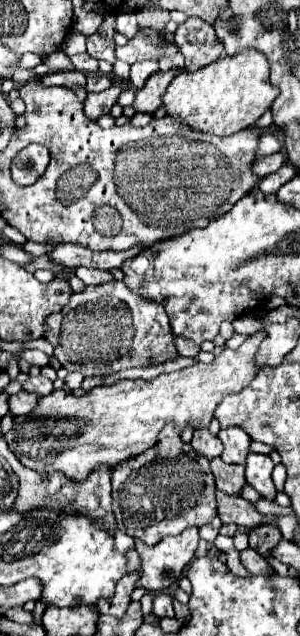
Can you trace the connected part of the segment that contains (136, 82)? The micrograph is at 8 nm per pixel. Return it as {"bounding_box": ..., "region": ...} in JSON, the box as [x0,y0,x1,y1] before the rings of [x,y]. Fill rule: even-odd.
{"bounding_box":[129,61,159,89],"region":[[[139,61],[139,63],[131,65],[131,77],[129,77],[129,81],[131,81],[133,87],[141,89],[141,87],[145,85],[145,81],[147,81],[153,73],[157,73],[157,71],[159,71],[157,61]]]}

